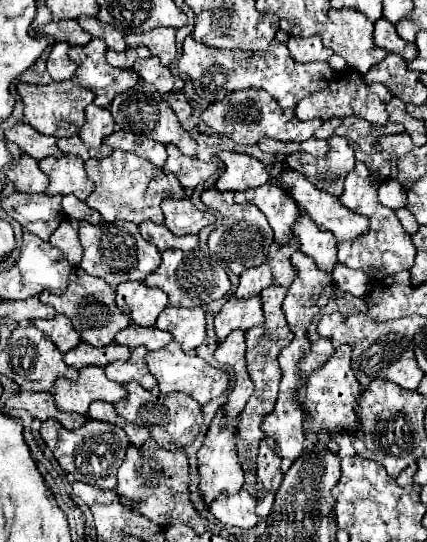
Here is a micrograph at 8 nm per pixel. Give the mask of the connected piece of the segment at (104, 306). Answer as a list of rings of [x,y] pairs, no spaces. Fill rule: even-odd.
[[[80,267],[72,269],[68,289],[64,293],[56,295],[56,293],[44,291],[38,297],[42,303],[52,305],[58,313],[64,313],[74,323],[74,327],[80,331],[82,341],[90,343],[94,347],[102,347],[102,345],[112,343],[116,333],[120,333],[122,329],[126,329],[130,325],[130,319],[116,309],[114,287],[110,287],[104,279],[96,279],[88,273],[84,273],[84,269],[80,269]]]

